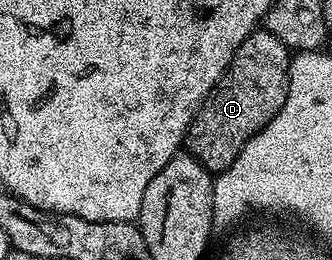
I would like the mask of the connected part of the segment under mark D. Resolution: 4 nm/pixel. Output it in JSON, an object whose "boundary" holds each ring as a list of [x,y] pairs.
{"boundary":[[[255,28],[244,40],[244,44],[236,48],[224,76],[213,86],[210,95],[202,101],[194,118],[190,120],[184,139],[185,149],[205,170],[209,170],[211,175],[217,176],[228,169],[232,160],[240,156],[244,144],[248,144],[248,140],[252,140],[252,136],[259,134],[273,120],[276,112],[284,108],[284,100],[288,96],[290,87],[291,57],[290,47],[276,40],[276,36],[272,36],[272,32],[268,32],[265,28]]]}

